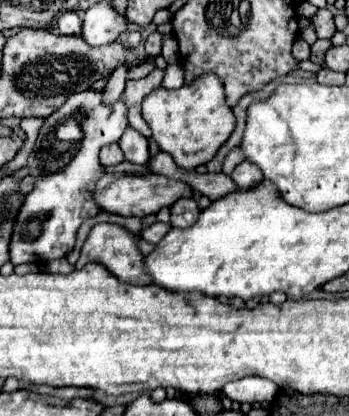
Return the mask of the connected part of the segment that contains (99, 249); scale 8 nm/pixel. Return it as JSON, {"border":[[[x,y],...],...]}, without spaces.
{"border":[[[96,223],[84,245],[82,245],[82,251],[80,251],[80,259],[76,263],[76,267],[84,267],[86,263],[100,263],[104,265],[118,281],[122,283],[132,283],[132,285],[146,285],[148,279],[144,277],[144,269],[140,269],[140,261],[142,261],[142,253],[136,249],[136,235],[132,235],[130,231],[126,231],[124,227],[120,225],[114,225],[114,223]]]}

